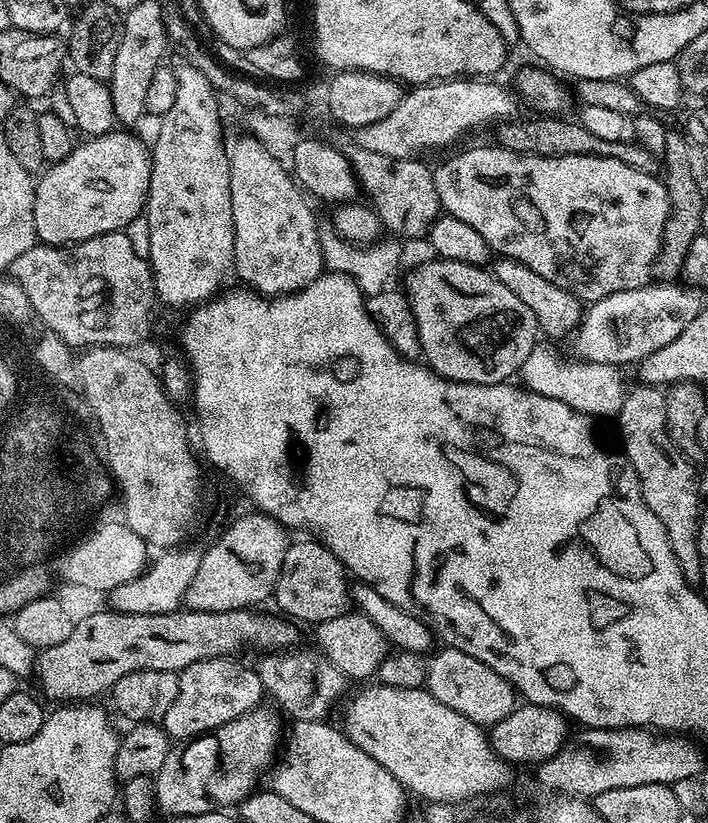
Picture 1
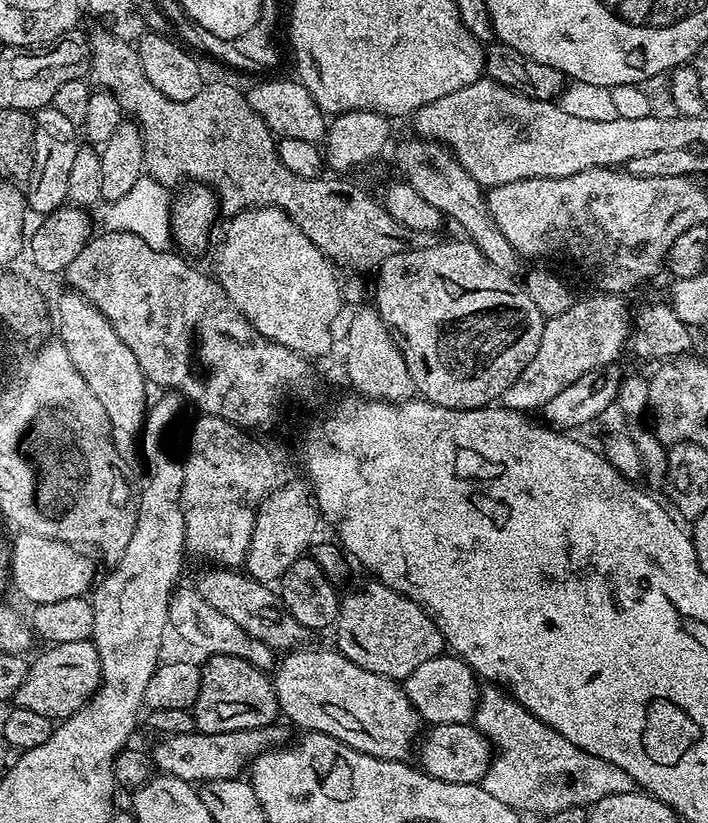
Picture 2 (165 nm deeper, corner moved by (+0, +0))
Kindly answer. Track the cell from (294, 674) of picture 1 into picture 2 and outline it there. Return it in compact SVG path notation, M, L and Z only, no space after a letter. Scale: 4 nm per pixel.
M177 587L168 599L168 626L174 633L177 632L188 644L193 644L196 648L201 648L208 656L233 656L242 658L250 662L250 666L255 668L271 669L274 664L273 649L266 646L266 642L258 642L258 638L250 638L246 630L238 626L238 622L233 622L231 618L226 618L226 614L221 614L198 594L195 587Z

